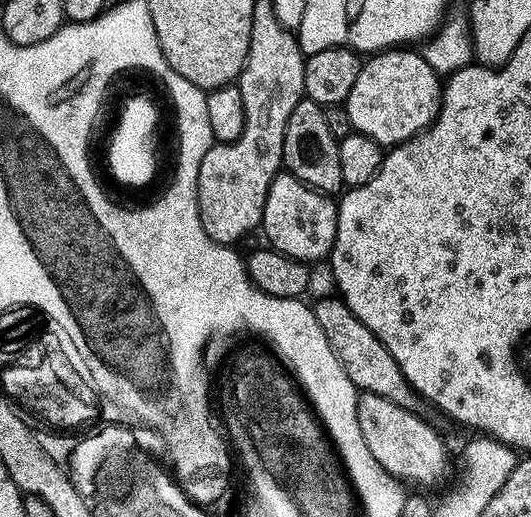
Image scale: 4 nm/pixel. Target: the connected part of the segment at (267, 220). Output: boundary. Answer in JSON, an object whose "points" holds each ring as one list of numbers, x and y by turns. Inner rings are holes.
{"points":[[280,172,271,183,265,200,265,210,261,216,260,228,265,229,265,237,270,246,283,256,292,257,296,261,314,263,328,258,333,250,333,240,337,234,338,202,303,184,290,173]]}

